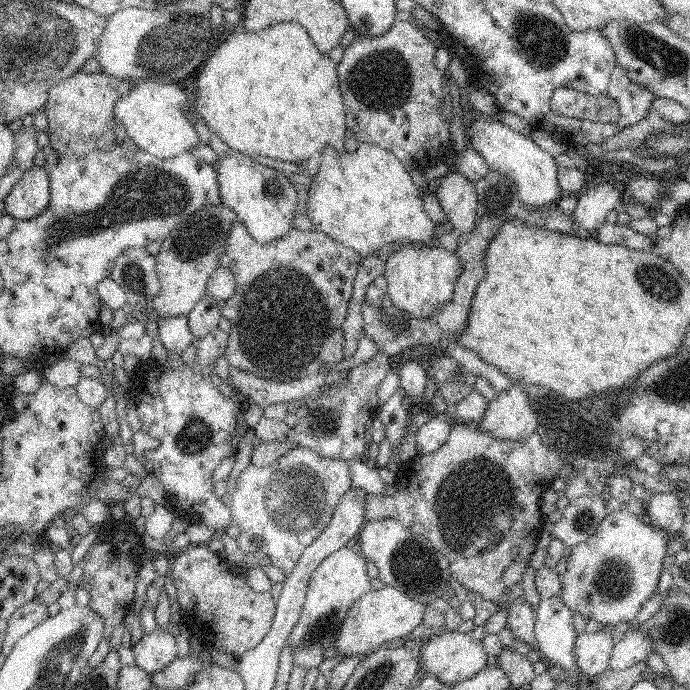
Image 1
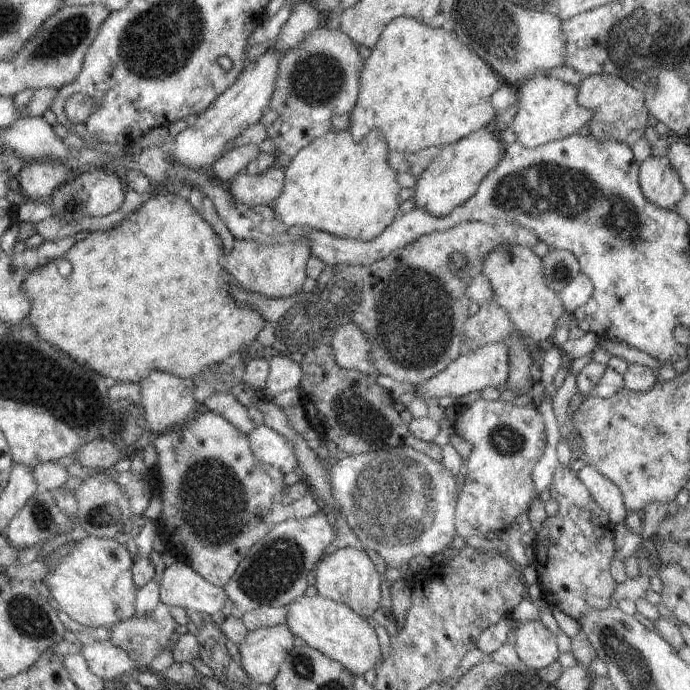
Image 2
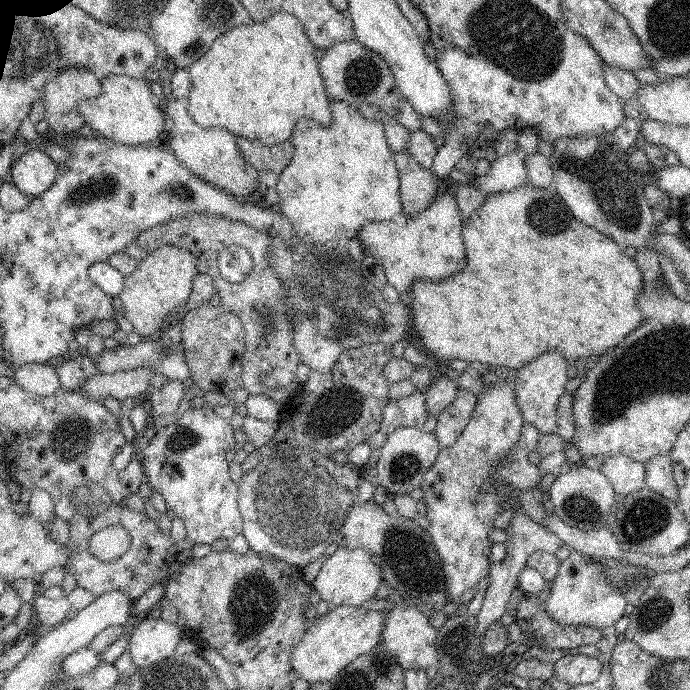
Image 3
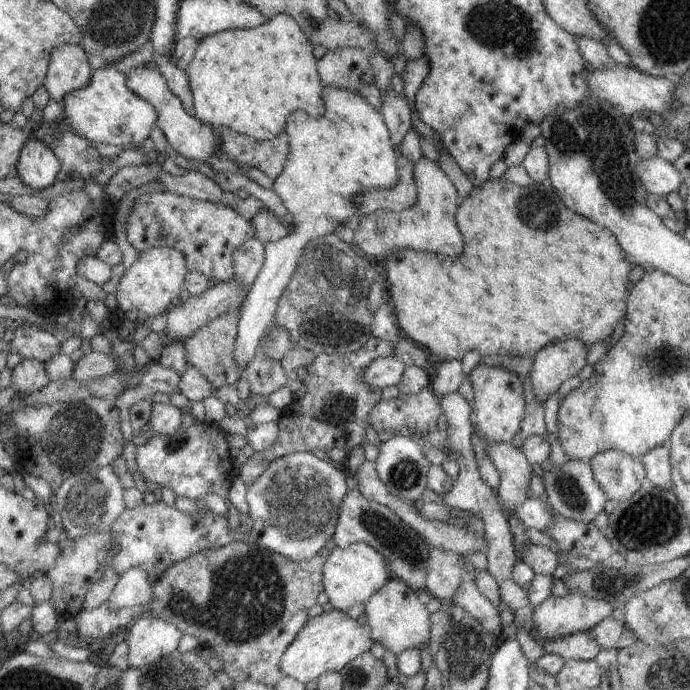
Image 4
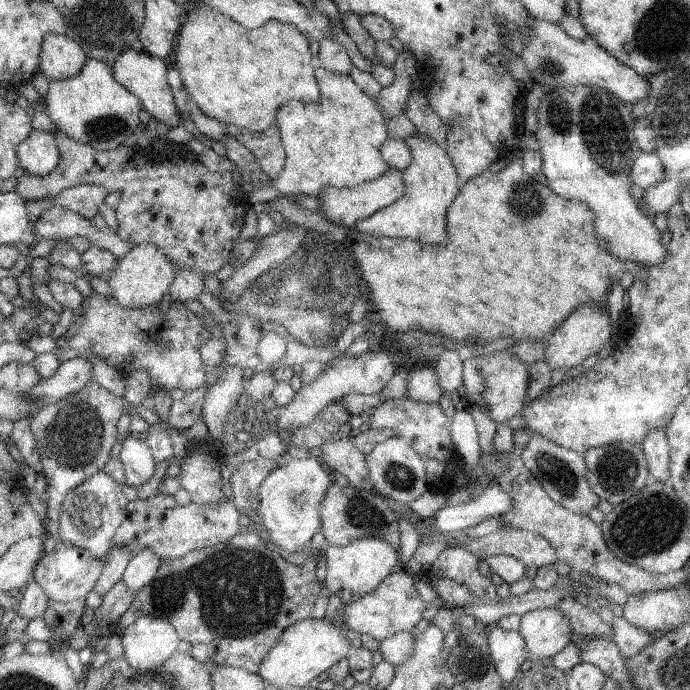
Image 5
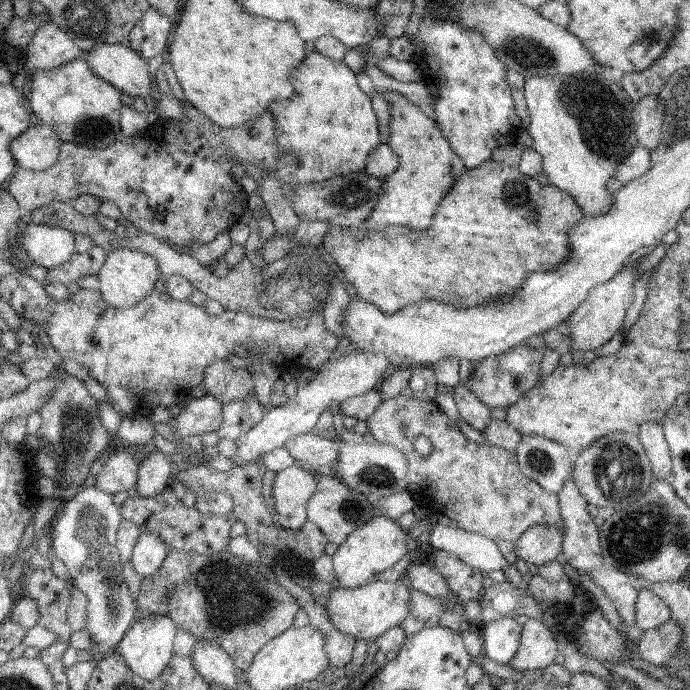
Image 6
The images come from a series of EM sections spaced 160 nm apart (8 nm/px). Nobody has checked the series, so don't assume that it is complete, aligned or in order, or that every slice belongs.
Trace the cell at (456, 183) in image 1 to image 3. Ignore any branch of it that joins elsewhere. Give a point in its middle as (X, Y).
(417, 185)

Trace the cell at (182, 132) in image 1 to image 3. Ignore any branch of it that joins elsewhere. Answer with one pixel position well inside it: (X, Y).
(125, 112)

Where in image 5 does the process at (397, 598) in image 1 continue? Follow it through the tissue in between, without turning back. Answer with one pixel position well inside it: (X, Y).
(308, 648)

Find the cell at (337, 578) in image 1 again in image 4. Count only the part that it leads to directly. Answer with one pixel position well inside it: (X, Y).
(353, 575)

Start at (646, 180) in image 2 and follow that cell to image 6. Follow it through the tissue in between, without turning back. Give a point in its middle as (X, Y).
(36, 149)

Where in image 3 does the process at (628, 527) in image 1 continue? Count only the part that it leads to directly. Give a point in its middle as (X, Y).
(580, 596)

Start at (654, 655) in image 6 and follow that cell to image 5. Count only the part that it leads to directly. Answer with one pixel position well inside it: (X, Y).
(631, 641)

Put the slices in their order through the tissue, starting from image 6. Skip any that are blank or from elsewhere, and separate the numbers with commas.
6, 5, 4, 3, 2, 1

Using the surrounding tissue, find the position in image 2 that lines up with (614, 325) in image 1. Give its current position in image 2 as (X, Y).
(75, 325)

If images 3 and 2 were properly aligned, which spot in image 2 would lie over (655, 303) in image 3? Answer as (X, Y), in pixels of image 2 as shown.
(34, 303)

